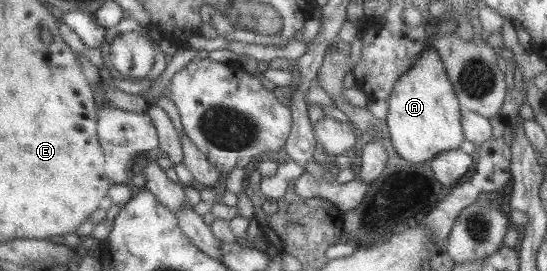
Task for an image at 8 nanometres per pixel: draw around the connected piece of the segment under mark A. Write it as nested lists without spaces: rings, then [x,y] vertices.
[[[428,47],[421,52],[416,63],[398,78],[387,101],[387,114],[383,119],[390,143],[402,160],[414,164],[429,162],[437,154],[459,149],[459,144],[464,141],[461,108],[434,48]]]

